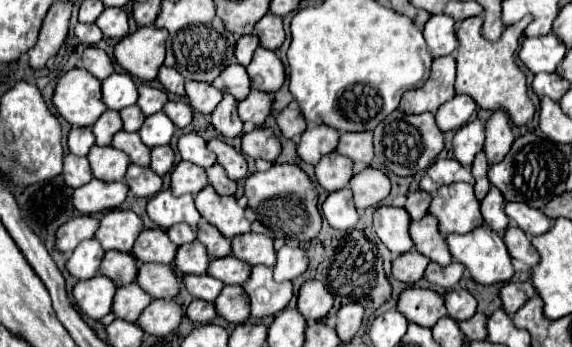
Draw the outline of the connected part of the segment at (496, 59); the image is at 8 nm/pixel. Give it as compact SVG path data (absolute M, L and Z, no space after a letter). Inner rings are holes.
M466 18L458 26L458 52L456 52L456 94L468 94L484 110L504 110L516 126L526 124L534 116L534 104L528 98L526 76L516 64L516 54L520 48L520 38L532 18L524 18L508 26L500 40L490 42L482 36L482 18Z

